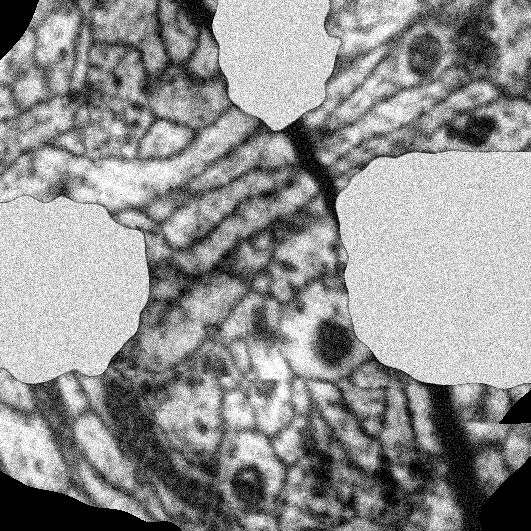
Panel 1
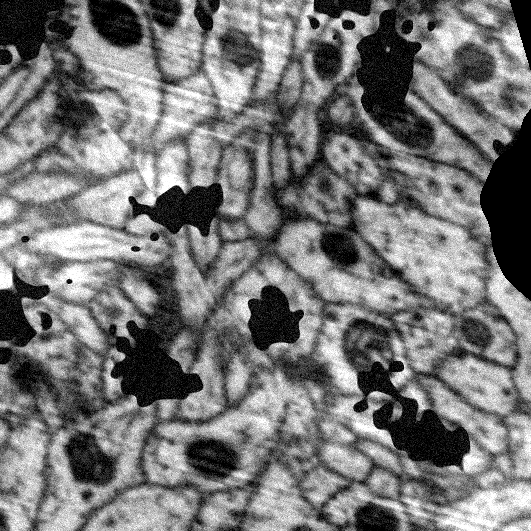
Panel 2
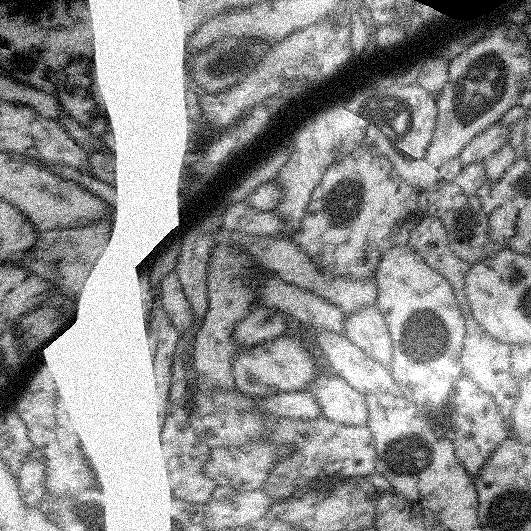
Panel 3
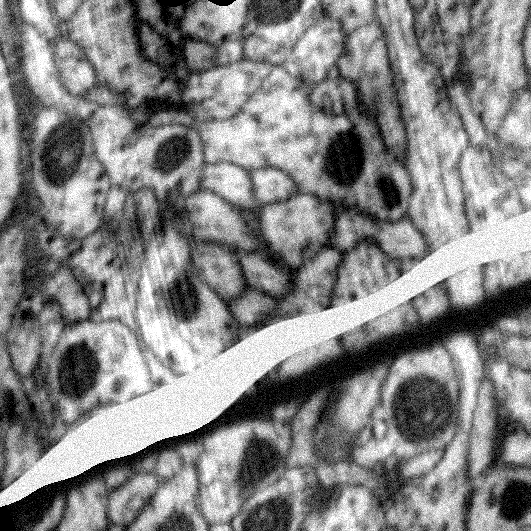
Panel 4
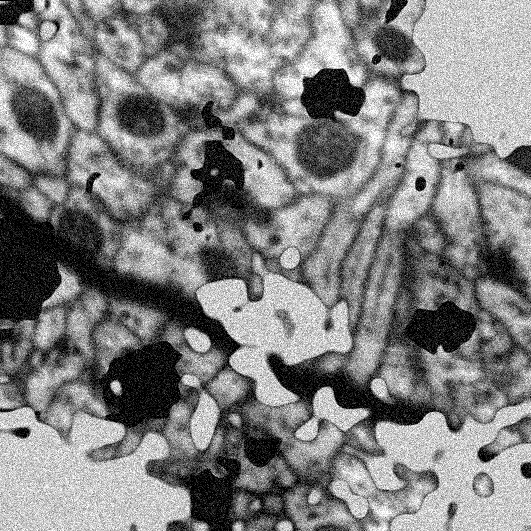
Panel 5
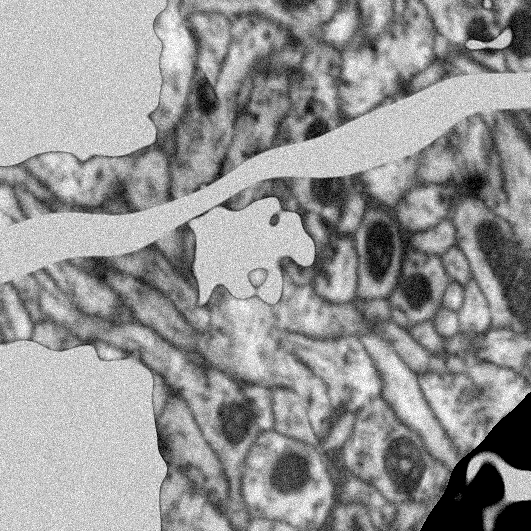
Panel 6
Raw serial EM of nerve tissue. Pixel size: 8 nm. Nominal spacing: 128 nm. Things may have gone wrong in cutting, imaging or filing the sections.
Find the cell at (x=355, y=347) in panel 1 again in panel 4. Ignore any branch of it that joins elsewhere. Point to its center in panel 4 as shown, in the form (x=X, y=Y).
(x=236, y=457)

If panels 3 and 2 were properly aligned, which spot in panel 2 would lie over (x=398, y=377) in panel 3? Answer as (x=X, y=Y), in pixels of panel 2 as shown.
(x=162, y=439)

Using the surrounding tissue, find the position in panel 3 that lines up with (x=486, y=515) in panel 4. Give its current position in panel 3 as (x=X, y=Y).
(x=238, y=41)

